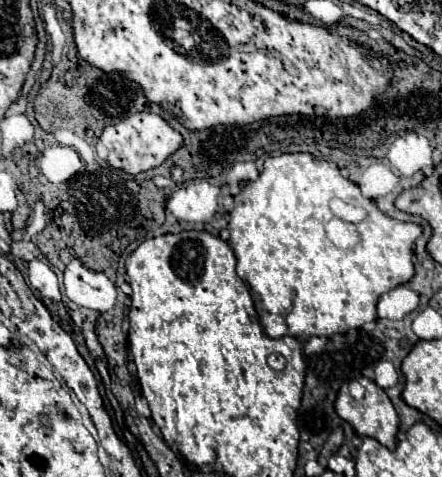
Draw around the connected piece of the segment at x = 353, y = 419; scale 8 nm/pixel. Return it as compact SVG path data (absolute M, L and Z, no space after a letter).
M359 378L359 384L365 388L365 396L361 400L353 400L349 396L349 390L347 386L343 386L339 390L339 396L335 400L335 412L345 420L349 422L355 432L359 436L369 436L369 438L375 438L379 440L385 448L395 448L395 440L397 440L397 428L399 428L399 416L389 400L389 396L385 394L383 388L379 388L373 380L367 380L367 378Z

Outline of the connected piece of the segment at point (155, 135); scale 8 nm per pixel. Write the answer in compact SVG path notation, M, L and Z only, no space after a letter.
M151 112L135 114L135 120L121 120L115 126L107 126L99 138L107 148L107 164L119 168L127 174L139 174L149 168L163 164L183 142L181 134L173 130L161 116Z

